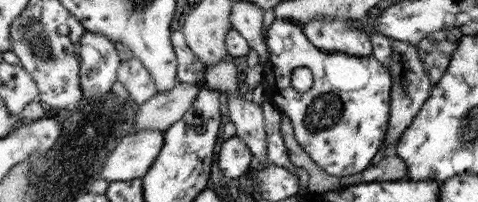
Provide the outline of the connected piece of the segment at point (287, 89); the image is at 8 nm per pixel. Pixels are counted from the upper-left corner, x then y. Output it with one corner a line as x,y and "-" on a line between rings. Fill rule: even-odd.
275,18
275,21
269,26
269,30
267,30
265,37
267,39
267,47
269,52
268,63
263,66
263,88
265,89
265,98
271,102
273,106
276,106
281,112
282,115
287,116
289,121
291,121
291,125
293,125
294,135
297,139
297,142
302,146
302,149
309,155
309,158
322,168
326,174
331,176
340,176
346,177
351,176
361,171
365,170
369,165
371,165
371,160
375,158
375,154
379,152
381,145
384,143
384,138
387,133
387,124
389,123
389,114
390,114
390,92
392,89
392,78
391,73
387,66
381,64
381,62
375,59
375,56
369,57
357,57
347,55
345,53
327,53
321,49
317,49
311,42
309,42
306,34
303,33
301,24
295,22
289,22
282,19
-
295,68
310,68
314,74
314,83
313,88
309,90
309,92
297,92
291,84
292,72

